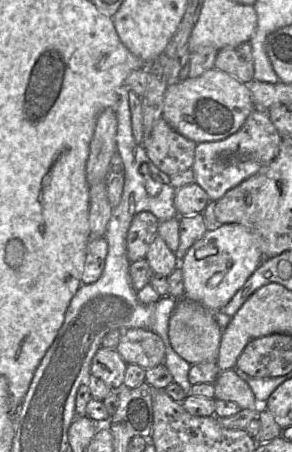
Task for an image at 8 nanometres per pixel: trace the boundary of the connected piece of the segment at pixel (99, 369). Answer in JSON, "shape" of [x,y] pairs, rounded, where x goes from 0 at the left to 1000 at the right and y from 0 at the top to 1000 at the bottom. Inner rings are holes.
{"shape":[[[342,768],[315,794],[308,827],[349,841],[384,863],[408,863],[425,856],[435,808],[397,772]]]}

